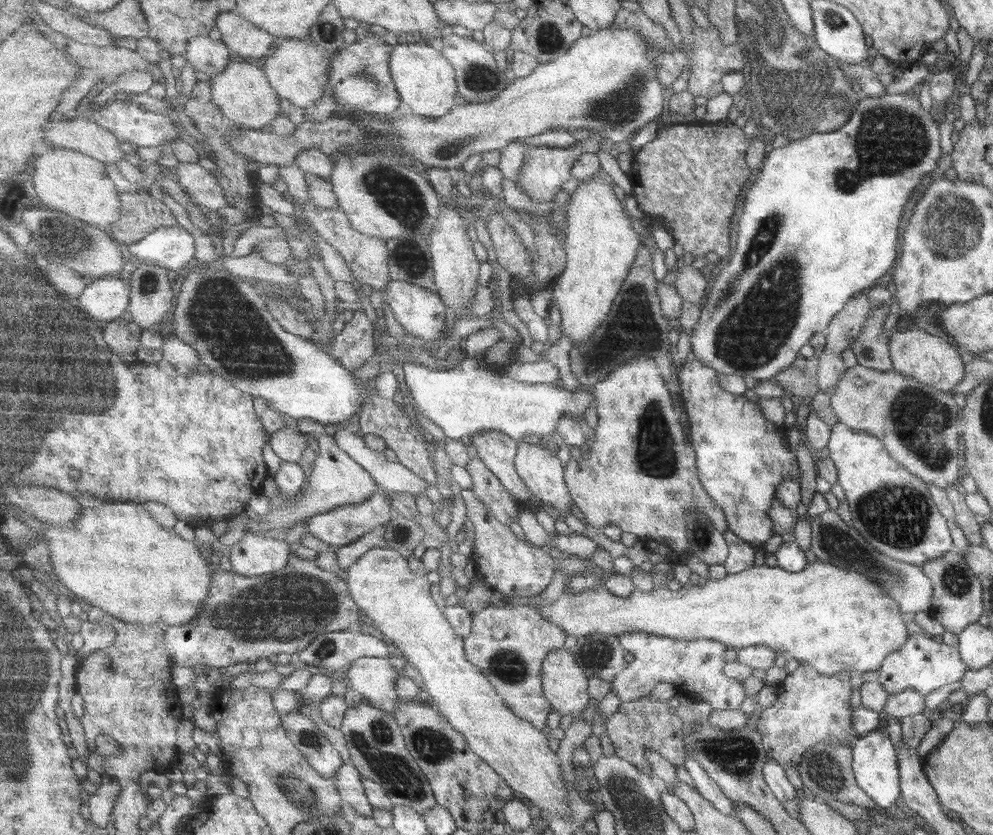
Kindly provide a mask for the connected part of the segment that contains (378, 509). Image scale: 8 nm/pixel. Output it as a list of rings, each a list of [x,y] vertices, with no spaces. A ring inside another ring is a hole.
[[[376,491],[362,504],[339,506],[330,512],[309,518],[306,523],[307,530],[313,537],[326,542],[331,548],[339,548],[357,542],[369,532],[384,532],[385,525],[391,521],[393,516],[391,498],[385,492]]]

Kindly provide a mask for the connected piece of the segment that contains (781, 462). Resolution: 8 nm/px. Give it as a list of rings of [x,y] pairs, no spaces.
[[[688,358],[680,370],[682,400],[689,415],[689,444],[696,455],[697,476],[701,487],[712,498],[714,505],[720,506],[728,523],[728,531],[747,542],[755,551],[762,549],[765,541],[772,536],[768,511],[774,498],[776,487],[781,482],[797,482],[799,474],[793,452],[788,450],[784,426],[775,426],[763,417],[757,402],[747,401],[743,395],[731,394],[719,385],[717,372],[697,359]]]

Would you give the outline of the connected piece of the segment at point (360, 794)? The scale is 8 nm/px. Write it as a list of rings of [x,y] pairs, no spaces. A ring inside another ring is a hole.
[[[344,762],[333,781],[336,782],[345,803],[347,802],[359,814],[373,817],[374,806],[365,792],[361,774],[355,767],[352,762]]]

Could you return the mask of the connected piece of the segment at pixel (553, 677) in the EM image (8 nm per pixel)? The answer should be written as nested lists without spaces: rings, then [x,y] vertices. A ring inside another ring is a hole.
[[[558,648],[549,653],[548,658],[542,666],[544,676],[545,696],[552,703],[552,710],[561,715],[569,716],[575,719],[579,714],[585,712],[585,708],[589,706],[589,700],[592,696],[589,692],[589,677],[584,671],[584,667],[577,662],[575,655],[571,650]]]

